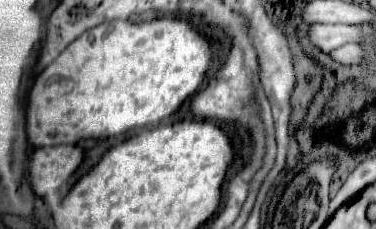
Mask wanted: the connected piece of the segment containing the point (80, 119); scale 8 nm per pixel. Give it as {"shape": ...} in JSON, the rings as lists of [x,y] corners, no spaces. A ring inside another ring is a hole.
{"shape":[[[161,17],[161,19],[153,19],[153,21],[145,21],[145,23],[129,23],[129,21],[109,21],[109,23],[101,23],[89,31],[85,31],[79,39],[75,39],[51,65],[47,65],[35,79],[29,95],[27,95],[27,109],[25,109],[25,131],[27,131],[27,141],[33,147],[47,147],[47,145],[77,145],[83,139],[109,139],[109,137],[117,137],[127,133],[129,129],[137,129],[137,127],[147,127],[147,125],[155,125],[157,121],[161,121],[163,117],[171,115],[173,111],[179,109],[179,105],[193,95],[201,81],[205,79],[205,71],[209,69],[209,63],[213,59],[213,47],[209,45],[209,41],[195,31],[195,27],[189,21],[183,19],[173,19],[173,17]]]}

